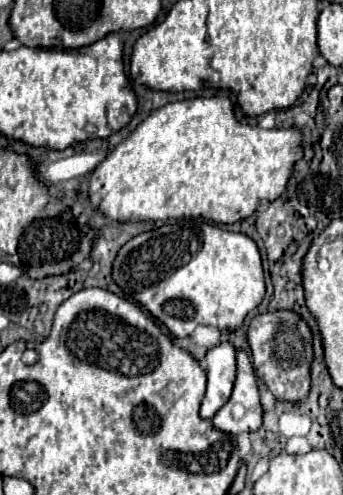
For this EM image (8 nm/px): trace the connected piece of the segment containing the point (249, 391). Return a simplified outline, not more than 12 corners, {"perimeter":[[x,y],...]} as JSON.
{"perimeter":[[236,350],[236,382],[212,422],[234,436],[262,424],[252,362]]}

